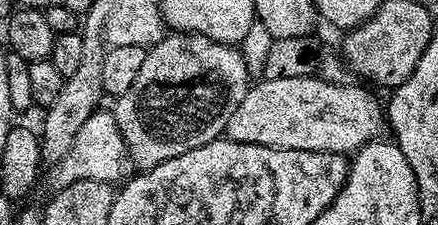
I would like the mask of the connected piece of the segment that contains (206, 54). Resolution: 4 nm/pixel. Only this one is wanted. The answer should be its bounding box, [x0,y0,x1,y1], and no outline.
[113,32,252,170]

